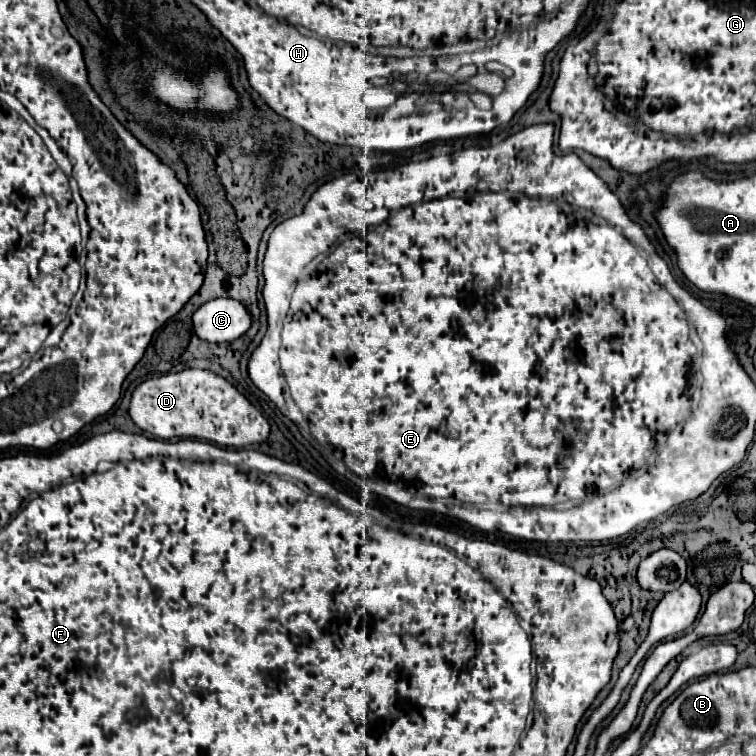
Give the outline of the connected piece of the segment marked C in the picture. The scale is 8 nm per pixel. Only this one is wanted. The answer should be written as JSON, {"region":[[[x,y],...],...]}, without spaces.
{"region":[[[213,298],[193,314],[193,330],[207,342],[233,342],[251,328],[251,312],[241,300]]]}

